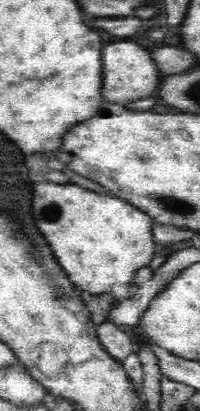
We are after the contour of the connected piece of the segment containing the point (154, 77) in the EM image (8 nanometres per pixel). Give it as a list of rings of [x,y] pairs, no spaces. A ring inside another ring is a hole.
[[[116,42],[124,46],[104,46],[102,48],[101,95],[104,102],[134,102],[153,96],[160,80],[154,63],[146,49],[134,42]]]

